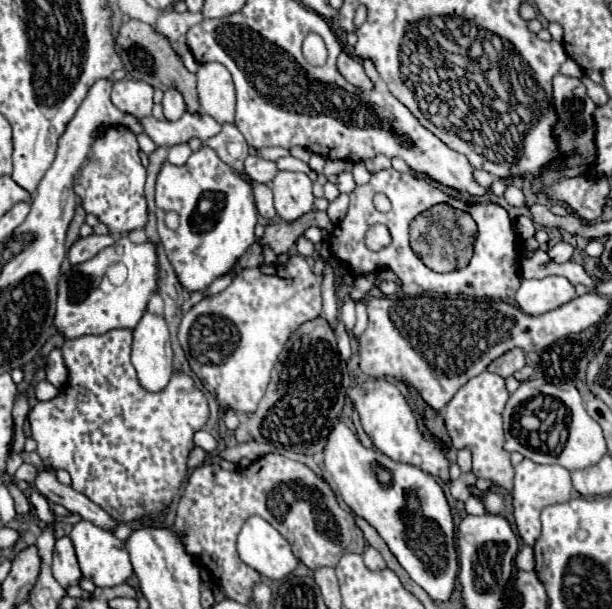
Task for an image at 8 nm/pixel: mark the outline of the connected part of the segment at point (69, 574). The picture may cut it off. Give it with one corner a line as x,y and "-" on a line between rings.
69,537
57,539
55,543
55,551
53,551
53,577
57,579
57,583
67,589
73,585
79,585
83,575
79,569
79,561
75,557
75,549

